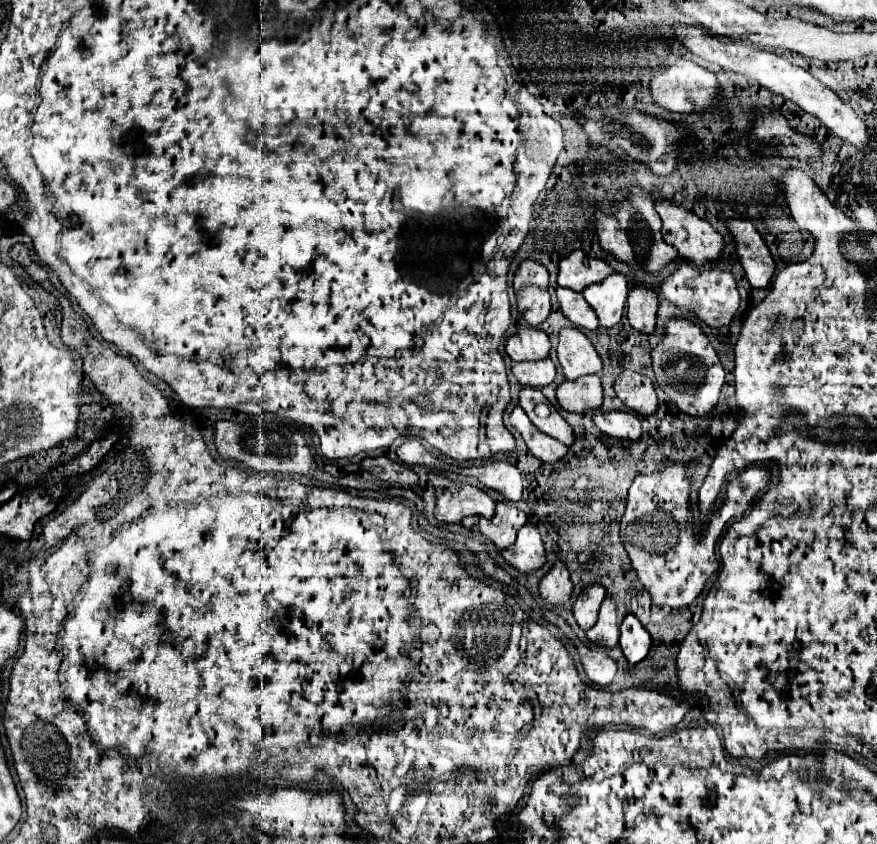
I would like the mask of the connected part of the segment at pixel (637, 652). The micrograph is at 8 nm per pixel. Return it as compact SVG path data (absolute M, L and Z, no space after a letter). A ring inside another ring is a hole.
M628 614L620 626L620 648L630 664L644 660L650 650L650 634L634 614Z

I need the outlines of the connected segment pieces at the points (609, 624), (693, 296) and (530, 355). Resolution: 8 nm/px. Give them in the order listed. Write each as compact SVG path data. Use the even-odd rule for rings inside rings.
M606 596L600 606L598 622L586 632L588 640L602 648L614 648L618 644L618 614L612 596Z
M682 262L680 268L664 280L662 296L670 300L674 306L692 312L698 320L702 320L710 328L728 326L734 320L740 306L740 294L734 276L728 270L698 268L698 266L690 266L688 262Z
M520 328L518 334L514 334L506 342L506 354L514 362L536 362L542 358L548 358L550 354L550 340L546 332L540 328Z

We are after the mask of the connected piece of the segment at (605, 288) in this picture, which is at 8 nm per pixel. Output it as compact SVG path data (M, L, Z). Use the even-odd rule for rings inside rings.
M610 274L606 280L588 286L582 294L598 314L602 328L612 328L622 320L628 296L628 282L624 274Z

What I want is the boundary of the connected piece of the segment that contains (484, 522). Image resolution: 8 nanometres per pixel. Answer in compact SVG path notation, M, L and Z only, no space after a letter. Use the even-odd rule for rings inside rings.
M496 502L496 512L494 518L480 518L478 520L478 530L494 540L498 550L504 550L516 540L518 528L522 528L528 522L528 516L510 504Z

